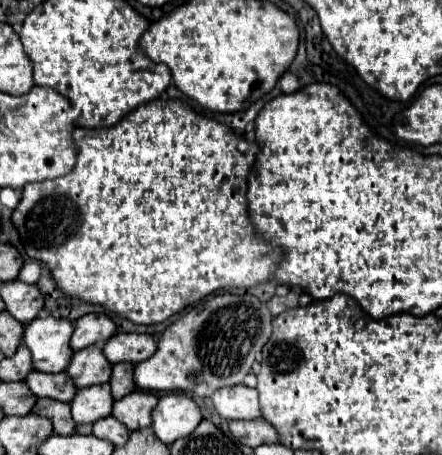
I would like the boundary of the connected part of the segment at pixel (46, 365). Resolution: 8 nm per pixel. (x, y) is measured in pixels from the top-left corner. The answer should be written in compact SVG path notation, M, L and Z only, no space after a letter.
M39 317L27 323L23 343L33 353L33 367L43 373L61 373L67 369L73 357L69 339L73 335L73 323L69 319Z

